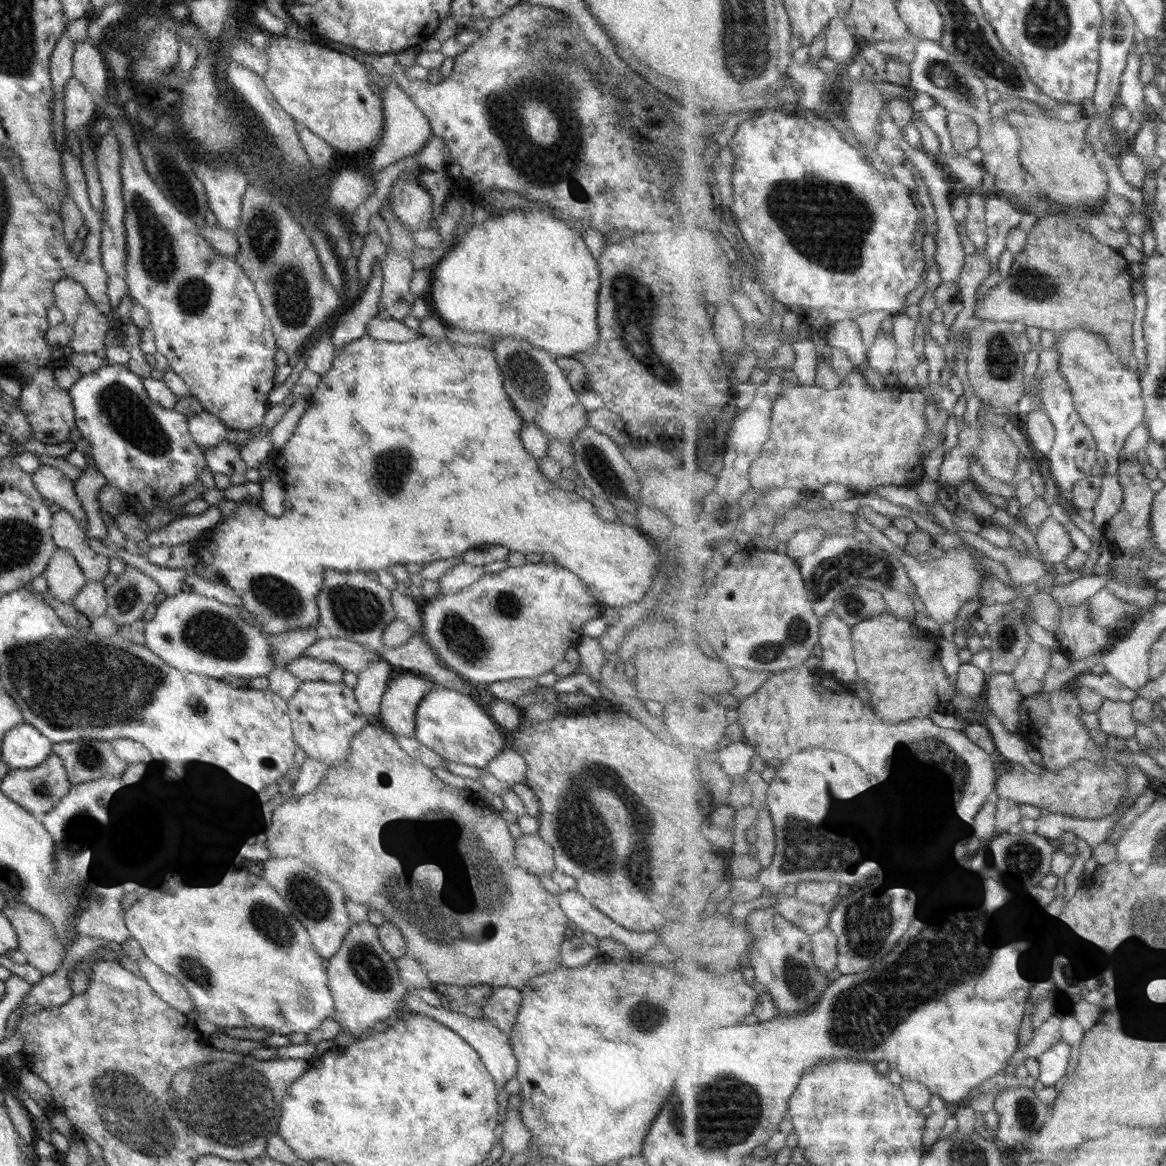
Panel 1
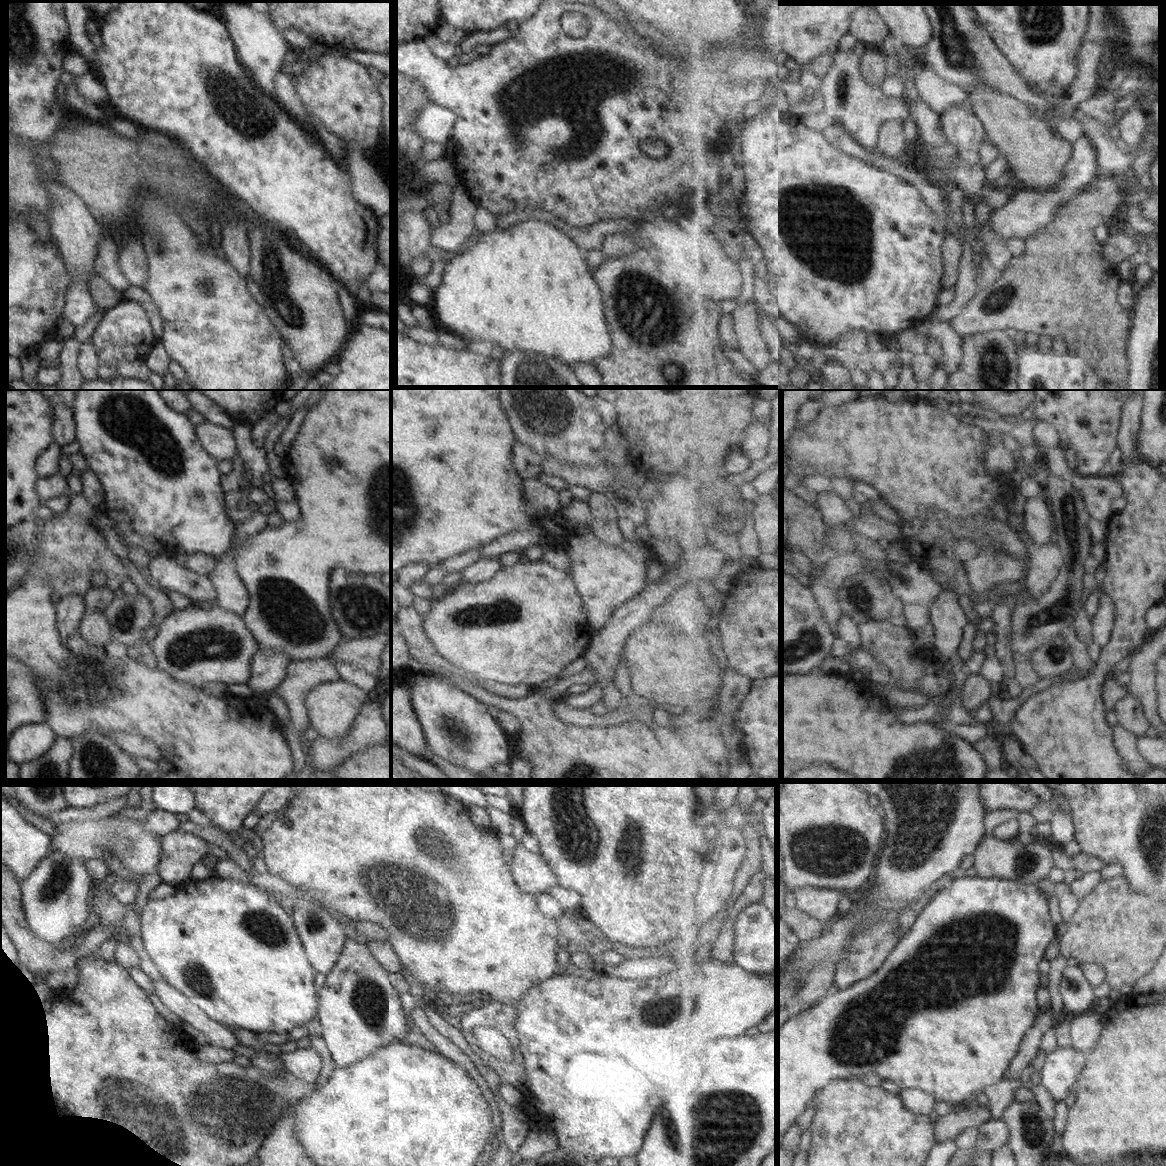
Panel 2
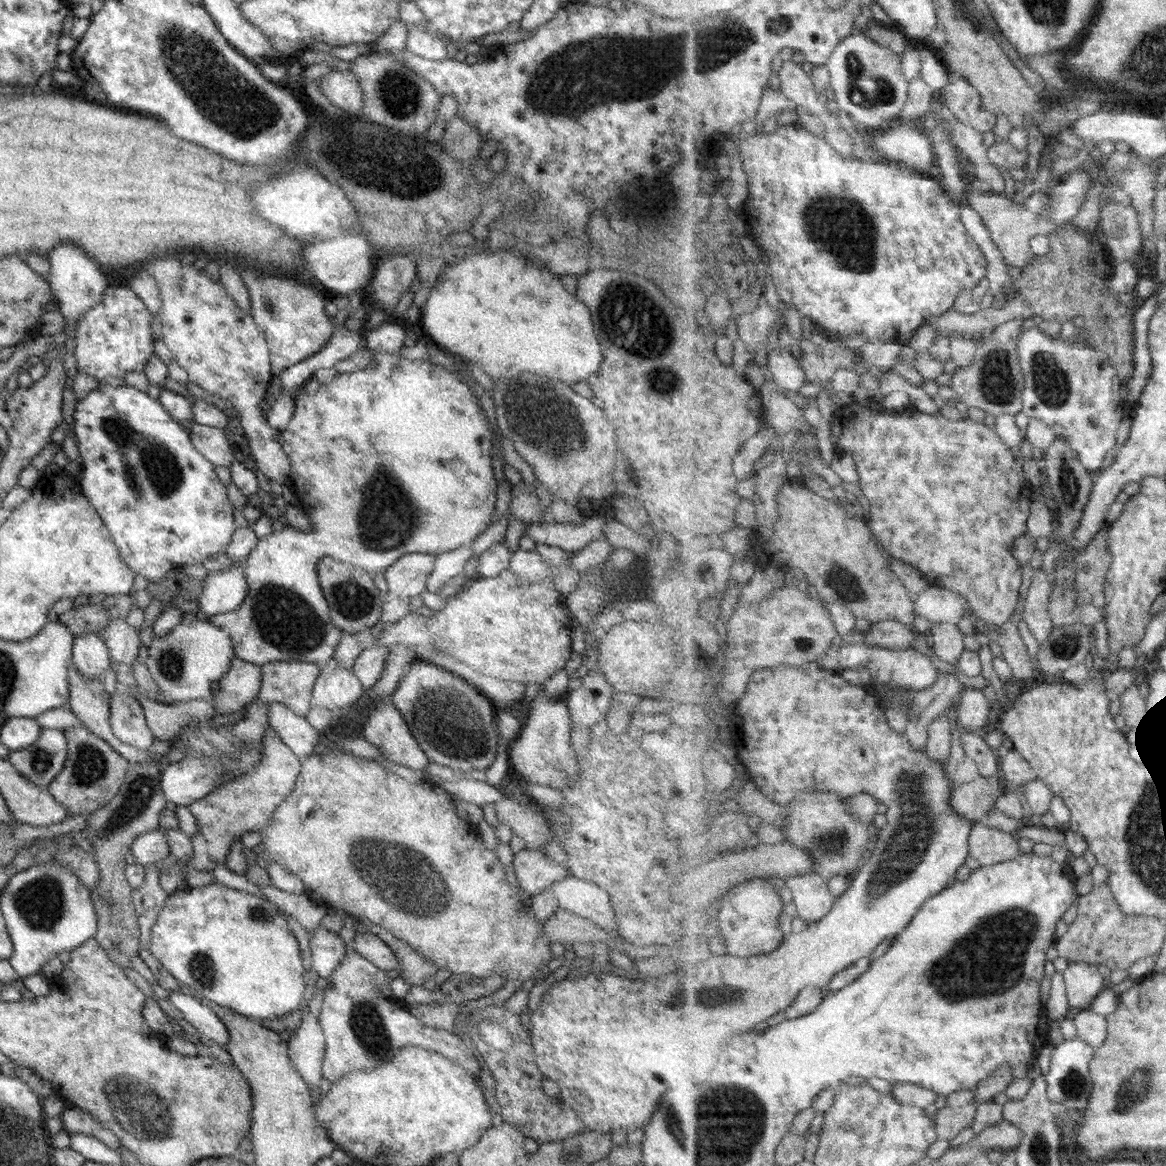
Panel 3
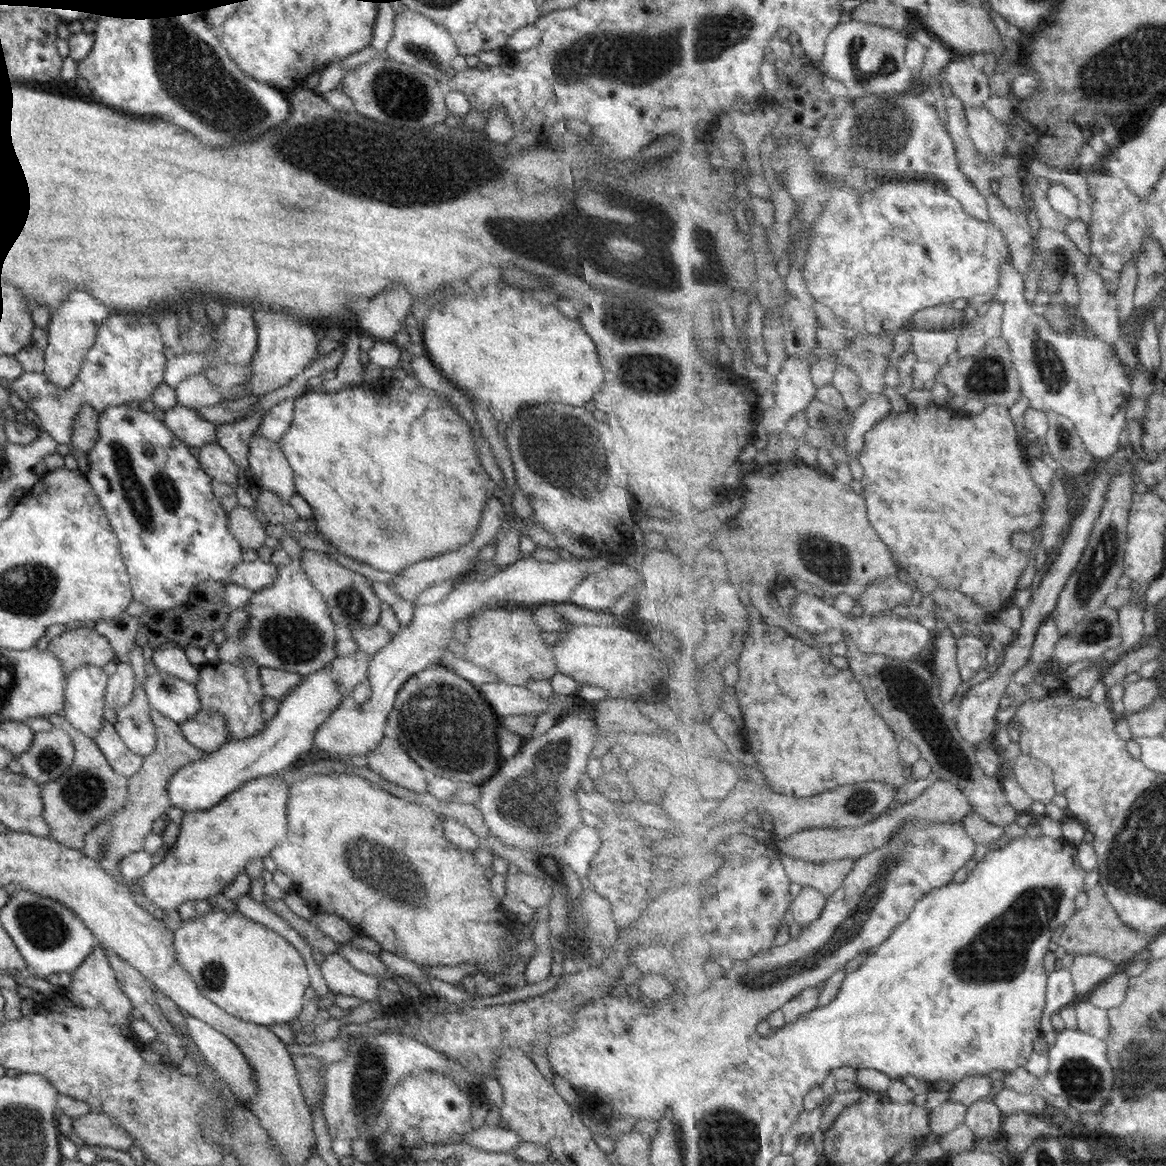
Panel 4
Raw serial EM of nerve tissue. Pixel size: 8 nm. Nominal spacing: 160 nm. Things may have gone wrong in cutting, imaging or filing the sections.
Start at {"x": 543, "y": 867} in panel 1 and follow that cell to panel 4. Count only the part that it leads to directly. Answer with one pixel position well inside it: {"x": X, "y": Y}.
{"x": 535, "y": 893}

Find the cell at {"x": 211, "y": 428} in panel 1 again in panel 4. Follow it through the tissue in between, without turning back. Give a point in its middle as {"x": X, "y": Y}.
{"x": 214, "y": 461}

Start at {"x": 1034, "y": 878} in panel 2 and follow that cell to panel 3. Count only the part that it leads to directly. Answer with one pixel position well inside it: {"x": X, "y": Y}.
{"x": 989, "y": 847}

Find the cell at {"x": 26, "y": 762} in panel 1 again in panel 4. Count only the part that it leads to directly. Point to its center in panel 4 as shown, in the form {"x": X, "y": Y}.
{"x": 13, "y": 736}

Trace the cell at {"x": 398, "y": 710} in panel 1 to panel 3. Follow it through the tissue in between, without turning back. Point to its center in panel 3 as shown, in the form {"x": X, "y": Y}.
{"x": 385, "y": 728}

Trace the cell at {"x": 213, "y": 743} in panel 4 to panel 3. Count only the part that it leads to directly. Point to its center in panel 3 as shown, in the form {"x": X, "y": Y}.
{"x": 240, "y": 684}

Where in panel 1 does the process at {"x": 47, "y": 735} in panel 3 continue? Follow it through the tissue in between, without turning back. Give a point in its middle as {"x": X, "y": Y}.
{"x": 37, "y": 790}

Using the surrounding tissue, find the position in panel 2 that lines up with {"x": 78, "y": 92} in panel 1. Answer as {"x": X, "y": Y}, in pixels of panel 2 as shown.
{"x": 86, "y": 95}

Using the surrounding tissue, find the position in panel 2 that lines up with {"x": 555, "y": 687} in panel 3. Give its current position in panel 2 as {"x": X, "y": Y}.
{"x": 559, "y": 688}

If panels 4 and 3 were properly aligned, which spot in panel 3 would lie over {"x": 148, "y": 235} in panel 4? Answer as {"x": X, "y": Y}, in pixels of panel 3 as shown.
{"x": 146, "y": 224}

